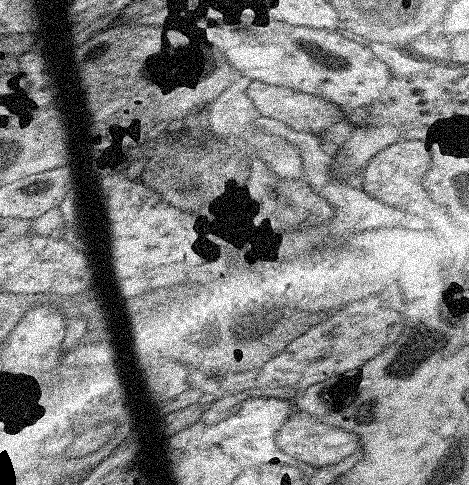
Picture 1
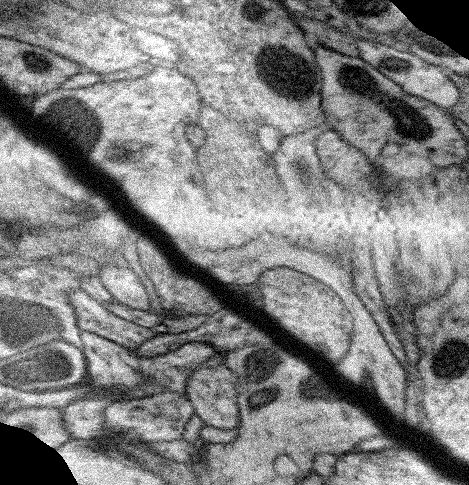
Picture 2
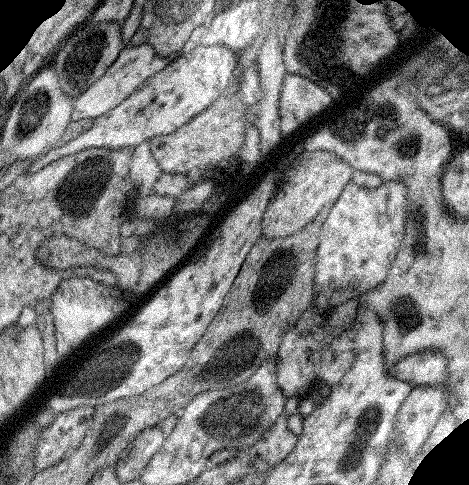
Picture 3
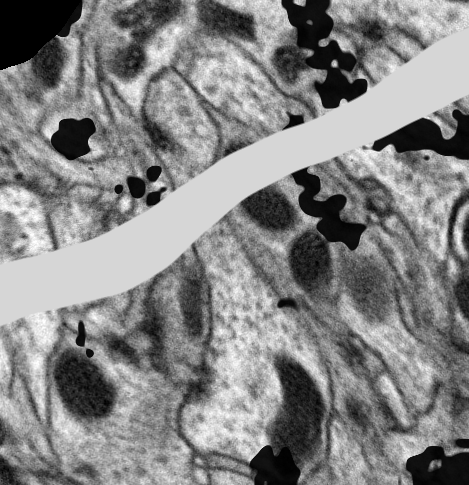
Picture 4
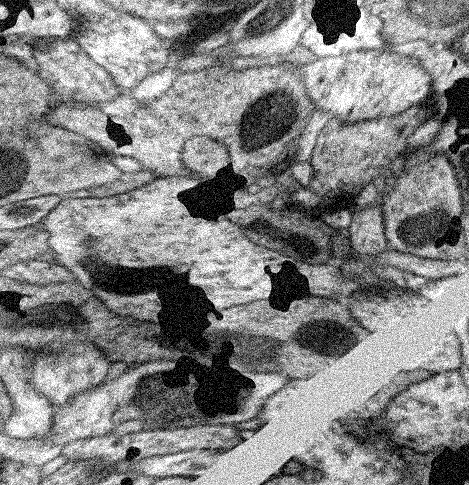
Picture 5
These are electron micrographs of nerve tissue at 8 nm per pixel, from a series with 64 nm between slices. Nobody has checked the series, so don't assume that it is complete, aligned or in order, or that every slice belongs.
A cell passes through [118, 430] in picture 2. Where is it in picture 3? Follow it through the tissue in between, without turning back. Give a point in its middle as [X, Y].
[423, 409]

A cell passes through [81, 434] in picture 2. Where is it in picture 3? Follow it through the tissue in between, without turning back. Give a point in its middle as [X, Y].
[345, 443]

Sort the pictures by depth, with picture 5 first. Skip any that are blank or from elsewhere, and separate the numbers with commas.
5, 3, 4, 1, 2

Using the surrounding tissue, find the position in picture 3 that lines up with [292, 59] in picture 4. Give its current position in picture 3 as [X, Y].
[402, 314]

